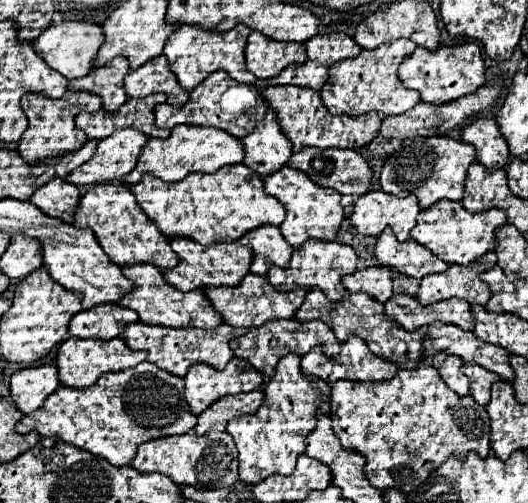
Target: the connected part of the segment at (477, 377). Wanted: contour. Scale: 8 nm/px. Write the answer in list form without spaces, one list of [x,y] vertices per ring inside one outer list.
[[[464,363],[462,365],[462,373],[470,381],[470,395],[474,397],[474,401],[478,405],[488,405],[488,401],[490,401],[490,387],[500,377],[494,375],[492,371],[488,371],[488,369],[482,369],[476,363]]]

